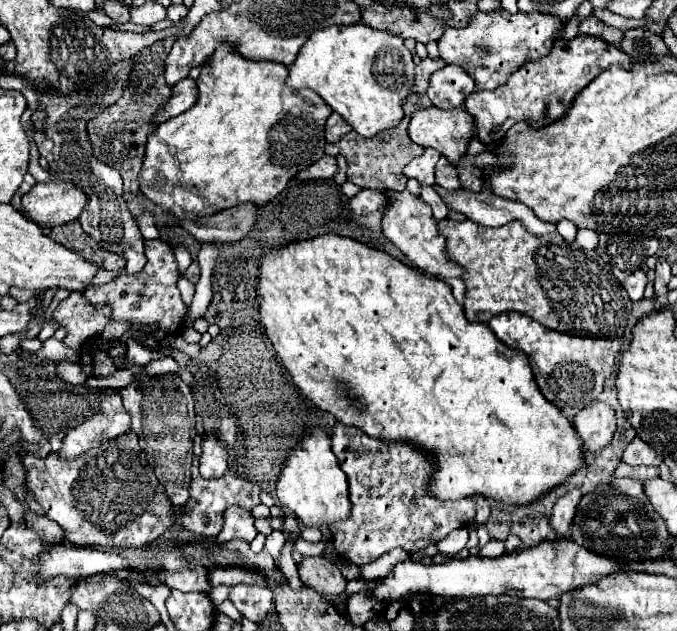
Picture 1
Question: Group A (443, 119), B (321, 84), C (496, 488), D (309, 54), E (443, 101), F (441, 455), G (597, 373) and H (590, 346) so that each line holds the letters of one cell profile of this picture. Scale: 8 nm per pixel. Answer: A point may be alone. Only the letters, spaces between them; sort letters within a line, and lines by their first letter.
A
B D
C F
E
G H

